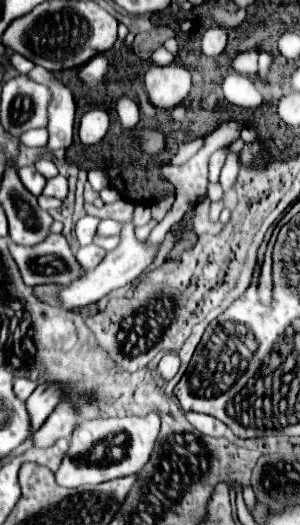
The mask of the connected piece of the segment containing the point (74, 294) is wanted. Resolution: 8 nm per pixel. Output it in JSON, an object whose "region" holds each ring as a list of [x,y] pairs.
{"region":[[[126,224],[126,228],[120,232],[120,244],[106,254],[106,258],[90,272],[86,272],[86,276],[78,278],[76,282],[72,282],[70,286],[66,286],[62,292],[60,292],[60,300],[62,300],[62,306],[68,308],[68,310],[78,310],[78,308],[84,308],[96,300],[100,300],[102,296],[106,296],[108,292],[116,290],[116,288],[122,288],[126,284],[132,284],[140,278],[140,274],[154,262],[156,254],[160,250],[160,244],[156,246],[150,246],[146,242],[140,242],[136,236],[134,236],[134,228],[132,224]]]}

